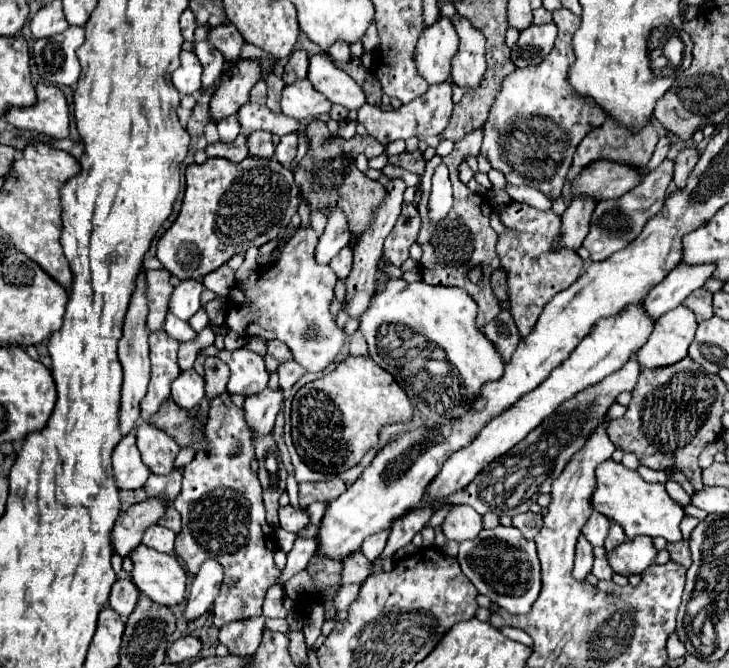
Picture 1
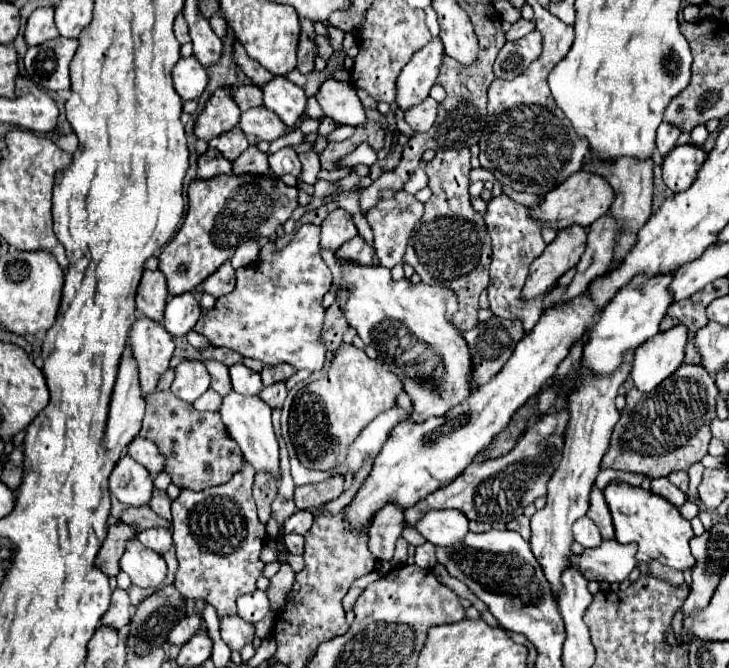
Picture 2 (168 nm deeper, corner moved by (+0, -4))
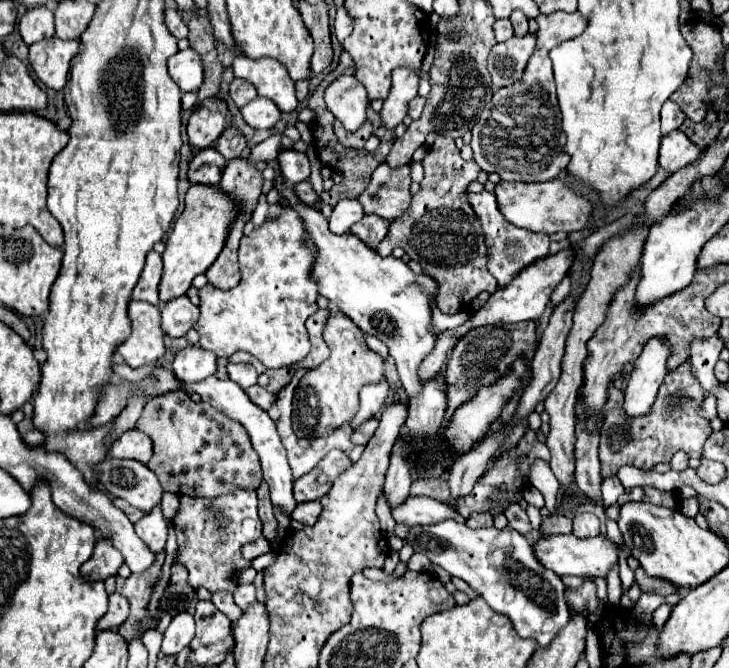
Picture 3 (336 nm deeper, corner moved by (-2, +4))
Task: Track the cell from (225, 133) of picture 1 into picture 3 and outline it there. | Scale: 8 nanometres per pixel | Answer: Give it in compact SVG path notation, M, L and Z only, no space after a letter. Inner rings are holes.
M230 126L224 130L224 134L214 142L216 150L226 158L236 158L242 154L242 150L246 148L246 136L236 128L236 126Z

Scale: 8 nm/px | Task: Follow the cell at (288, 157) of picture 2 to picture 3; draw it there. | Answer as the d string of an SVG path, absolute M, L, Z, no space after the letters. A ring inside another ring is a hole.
M280 150L278 162L282 168L282 174L290 184L298 184L310 178L310 162L304 152L298 150Z

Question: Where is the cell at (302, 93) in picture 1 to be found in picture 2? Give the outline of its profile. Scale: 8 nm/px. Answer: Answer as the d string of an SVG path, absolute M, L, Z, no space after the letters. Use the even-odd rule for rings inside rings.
M276 76L264 86L260 86L260 90L264 94L264 106L276 112L286 126L292 126L298 122L308 102L302 88L292 84L288 78Z

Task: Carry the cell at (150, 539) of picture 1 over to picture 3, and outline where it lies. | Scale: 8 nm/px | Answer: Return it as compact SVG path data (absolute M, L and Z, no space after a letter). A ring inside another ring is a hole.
M156 506L156 510L148 512L142 520L134 524L136 534L148 544L150 550L162 552L168 538L168 520L162 514L162 506Z

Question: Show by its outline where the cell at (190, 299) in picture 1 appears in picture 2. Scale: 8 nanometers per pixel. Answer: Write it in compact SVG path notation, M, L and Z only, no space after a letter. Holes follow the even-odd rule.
M192 294L172 296L166 304L166 316L164 316L164 328L172 336L186 336L200 318L200 306L192 298Z

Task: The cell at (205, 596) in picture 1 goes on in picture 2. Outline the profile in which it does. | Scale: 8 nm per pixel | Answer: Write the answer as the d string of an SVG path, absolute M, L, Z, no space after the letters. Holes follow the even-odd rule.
M192 614L192 616L186 616L182 622L178 622L170 634L168 634L168 642L170 644L176 644L176 646L184 646L186 642L190 642L190 638L196 634L196 630L202 628L202 618L198 614Z

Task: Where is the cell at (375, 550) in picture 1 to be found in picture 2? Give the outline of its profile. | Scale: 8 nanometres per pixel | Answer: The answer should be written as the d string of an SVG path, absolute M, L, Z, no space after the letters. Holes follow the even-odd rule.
M388 502L384 508L380 508L372 520L370 528L370 552L380 562L390 562L394 554L394 542L400 538L402 530L406 526L404 510L396 506L394 502Z

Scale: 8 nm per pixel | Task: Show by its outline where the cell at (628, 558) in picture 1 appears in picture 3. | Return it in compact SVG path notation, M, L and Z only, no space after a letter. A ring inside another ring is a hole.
M566 534L566 536L546 536L546 538L540 538L536 544L534 544L534 550L536 550L536 558L550 570L554 570L558 576L566 576L566 574L572 574L572 576L584 576L584 578L594 578L594 576L600 576L600 578L606 578L608 570L612 566L618 564L620 560L620 548L618 544L614 544L608 536L604 534L598 534L594 538L588 538L588 540L578 540L576 536L572 534Z

